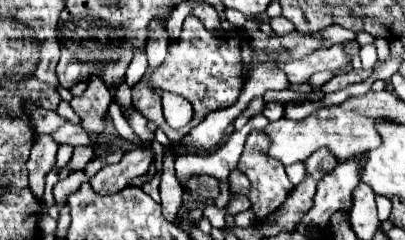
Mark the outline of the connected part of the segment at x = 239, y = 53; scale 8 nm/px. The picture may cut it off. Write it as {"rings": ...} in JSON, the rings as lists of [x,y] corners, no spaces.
{"rings":[[[188,16],[184,22],[184,28],[182,28],[182,40],[178,40],[176,44],[170,44],[166,62],[160,68],[156,68],[154,72],[146,72],[144,78],[132,88],[132,102],[144,118],[158,124],[166,132],[166,136],[172,142],[176,142],[176,130],[172,130],[166,124],[156,90],[160,88],[166,92],[174,92],[174,94],[180,94],[186,100],[190,100],[190,104],[194,106],[194,118],[190,122],[190,126],[196,126],[210,112],[224,110],[236,102],[236,98],[244,86],[246,72],[252,68],[252,62],[250,62],[252,54],[254,54],[254,50],[250,48],[244,32],[240,34],[240,30],[238,30],[238,32],[230,32],[226,36],[224,34],[216,36],[216,34],[210,34],[196,16]]]}

